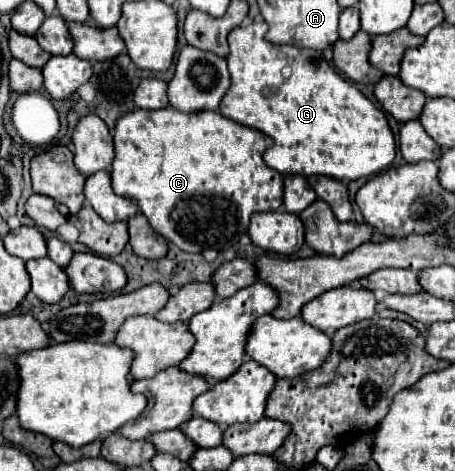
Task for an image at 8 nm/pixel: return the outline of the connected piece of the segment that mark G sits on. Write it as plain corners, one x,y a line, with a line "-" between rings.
253,21
229,33
231,53
227,57
231,87
219,103
219,113
263,131
275,143
263,155
265,163
282,175
327,175
339,181
353,181
387,169
395,159
395,139
383,111
379,111
351,81
337,75
331,65
313,49
273,45
265,39
265,21

